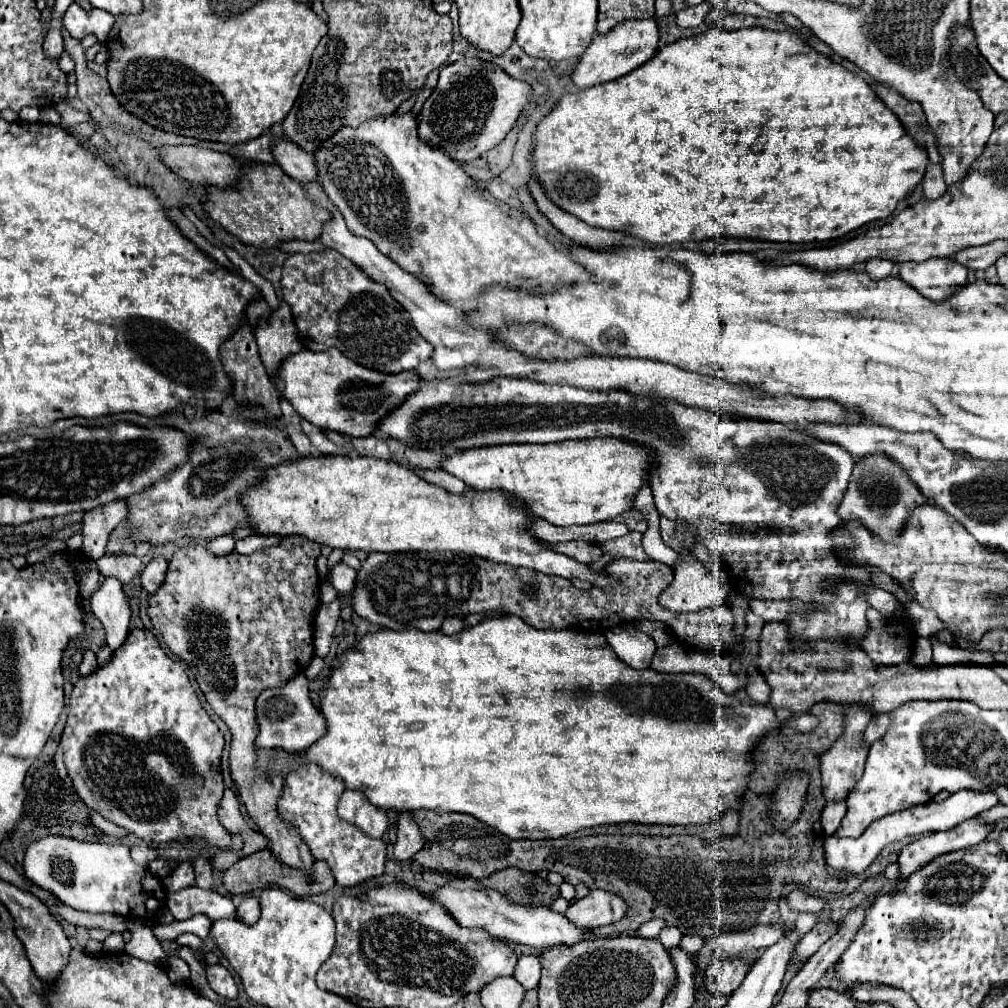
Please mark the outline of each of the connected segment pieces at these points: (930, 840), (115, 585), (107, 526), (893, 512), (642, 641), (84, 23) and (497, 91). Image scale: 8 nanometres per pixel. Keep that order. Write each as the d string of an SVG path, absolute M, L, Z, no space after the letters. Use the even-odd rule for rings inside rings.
M969 819L949 831L939 831L939 833L921 837L921 839L905 845L901 849L899 861L897 861L899 869L901 869L901 877L897 879L897 883L903 883L911 873L923 869L939 855L967 849L967 847L981 843L989 831L991 831L991 827L987 823Z
M107 577L101 587L89 597L91 611L99 617L107 633L107 645L115 651L127 637L131 621L129 595L115 577Z
M111 501L109 505L95 507L83 517L83 553L91 559L99 559L105 553L109 531L127 519L125 501Z
M865 457L865 461L855 463L839 513L843 521L859 519L869 531L877 533L877 537L889 541L889 537L897 533L897 525L905 521L905 513L909 513L913 505L921 505L921 501L927 499L921 497L921 491L913 485L913 481L901 473L899 465L891 465L891 461L885 461L885 457Z
M631 623L609 629L605 637L607 637L607 643L613 647L615 655L627 665L631 665L633 669L647 669L657 649L653 645L653 639L641 633L639 629L635 629L635 625Z
M71 3L63 15L63 25L73 39L83 39L85 35L94 34L99 42L107 42L113 21L115 17L106 11L85 11L77 3Z
M461 57L445 65L437 87L425 101L419 117L419 139L445 151L453 161L473 161L497 147L513 129L517 117L533 101L529 83L513 79L499 65L475 57ZM479 93L479 97L477 97Z

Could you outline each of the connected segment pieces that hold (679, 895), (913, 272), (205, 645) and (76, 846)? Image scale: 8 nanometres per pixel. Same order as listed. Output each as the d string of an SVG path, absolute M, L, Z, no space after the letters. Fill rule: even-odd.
M825 701L813 705L809 713L819 719L819 729L813 729L811 733L799 733L785 721L769 731L751 751L753 771L749 775L745 797L739 803L739 827L733 837L701 841L687 835L595 835L577 839L559 837L539 841L511 841L499 831L465 813L415 811L413 819L425 837L425 847L415 853L413 861L425 869L451 871L473 879L483 879L507 867L517 867L529 873L545 869L561 873L563 879L571 885L585 883L589 889L613 891L627 899L629 911L627 917L621 919L621 929L609 929L611 933L635 931L645 921L663 919L667 925L681 929L683 935L687 933L707 939L727 931L747 929L755 923L777 923L777 903L783 885L797 881L803 873L809 873L815 861L819 861L819 877L827 875L823 853L813 853L823 851L825 839L819 821L825 807L821 797L821 755L829 751L829 745L841 737L845 709L841 709L837 703ZM797 767L809 769L811 773L809 801L805 801L805 813L801 815L801 821L797 821L793 829L777 833L765 825L765 801L777 781L777 775L789 773ZM751 893L757 893L757 899Z
M931 259L923 263L899 263L899 277L917 289L921 295L941 301L957 289L957 285L967 283L967 267L955 263L953 259Z
M287 535L277 547L259 549L251 555L241 555L237 551L231 551L227 555L215 555L207 549L209 541L211 539L193 537L187 547L179 549L171 557L163 585L149 597L149 617L171 653L191 669L211 709L229 727L233 735L229 757L233 781L243 797L247 813L259 825L259 831L269 839L269 849L277 853L277 857L285 861L285 865L311 869L313 855L301 839L299 829L287 823L277 809L277 801L283 795L283 777L269 773L253 773L253 741L257 737L257 693L269 687L285 685L285 681L289 681L297 673L303 673L309 667L309 661L313 659L313 617L321 605L315 559L319 557L321 545L301 535Z
M47 835L27 847L23 869L29 881L53 891L63 903L77 911L115 913L125 919L151 919L157 907L165 903L161 881L157 877L151 879L151 873L147 881L147 871L131 859L129 847L123 843L91 843L65 835Z

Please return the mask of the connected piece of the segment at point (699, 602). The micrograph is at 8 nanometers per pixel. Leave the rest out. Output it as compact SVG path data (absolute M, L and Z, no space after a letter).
M681 551L683 561L675 567L675 579L659 595L659 605L675 613L691 613L715 607L727 599L719 579L711 577L689 551Z

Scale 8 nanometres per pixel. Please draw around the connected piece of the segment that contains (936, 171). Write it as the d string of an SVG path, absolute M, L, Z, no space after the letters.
M927 165L925 177L923 177L923 195L929 199L937 199L941 197L941 193L945 193L947 185L943 181L943 171L941 165Z

